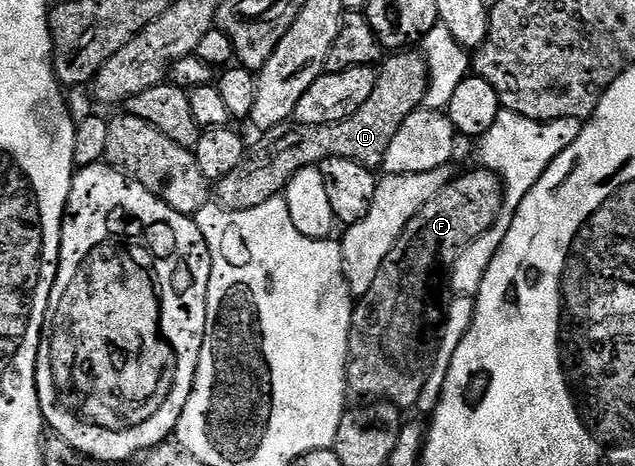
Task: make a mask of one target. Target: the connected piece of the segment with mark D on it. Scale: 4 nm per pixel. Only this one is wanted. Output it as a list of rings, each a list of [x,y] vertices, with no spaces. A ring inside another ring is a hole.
[[[402,49],[385,60],[378,71],[378,84],[372,89],[372,97],[339,123],[332,125],[300,125],[293,121],[281,123],[265,132],[258,144],[251,146],[246,156],[228,173],[228,177],[217,180],[216,202],[228,211],[256,209],[264,201],[279,198],[286,190],[286,183],[305,167],[319,166],[325,159],[348,157],[371,169],[381,168],[384,153],[392,145],[392,137],[400,133],[400,125],[414,111],[425,104],[430,89],[430,67],[426,56],[414,49]]]

